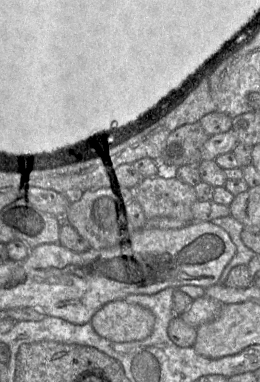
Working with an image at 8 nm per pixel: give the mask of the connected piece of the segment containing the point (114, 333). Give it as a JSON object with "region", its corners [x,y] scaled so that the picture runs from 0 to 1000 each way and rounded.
{"region":[[[477,783],[438,785],[396,798],[350,832],[346,846],[369,872],[431,895],[504,895],[569,882],[592,856],[596,832],[577,812],[527,796],[488,793]]]}

